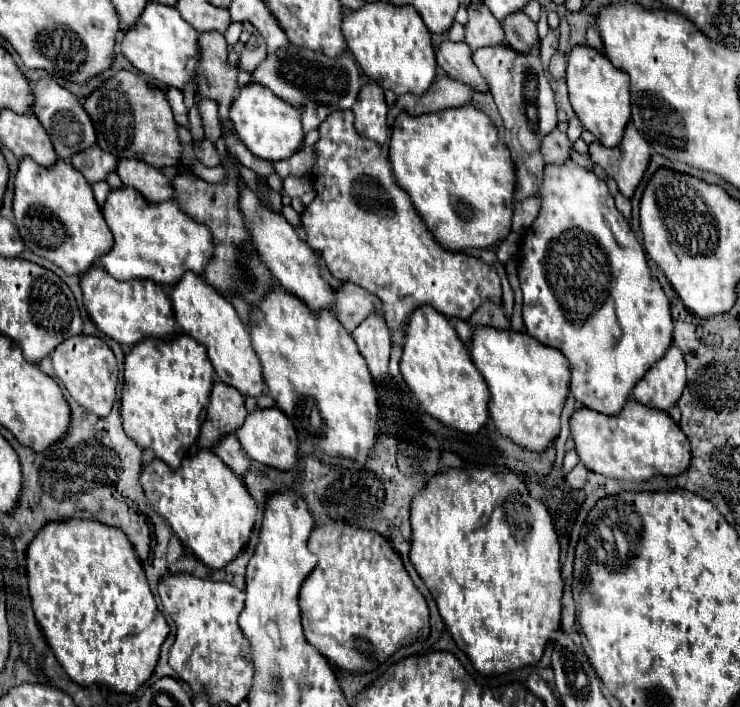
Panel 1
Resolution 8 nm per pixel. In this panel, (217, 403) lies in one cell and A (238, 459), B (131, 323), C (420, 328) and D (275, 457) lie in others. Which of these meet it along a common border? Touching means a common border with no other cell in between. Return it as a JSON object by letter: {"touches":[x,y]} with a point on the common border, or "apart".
{"A":{"touches":[222,438]},"B":"apart","C":"apart","D":{"touches":[242,424]}}

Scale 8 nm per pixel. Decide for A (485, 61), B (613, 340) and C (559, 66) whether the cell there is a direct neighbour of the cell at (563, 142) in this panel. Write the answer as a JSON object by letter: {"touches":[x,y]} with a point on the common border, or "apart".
{"A":{"touches":[540,146]},"B":{"touches":[558,165]},"C":"apart"}

